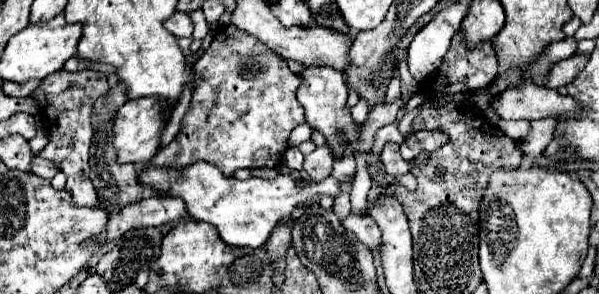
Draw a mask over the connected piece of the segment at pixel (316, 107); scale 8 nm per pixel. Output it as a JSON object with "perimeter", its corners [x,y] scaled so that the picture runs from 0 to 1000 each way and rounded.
{"perimeter":[[[513,224],[506,238],[506,252],[499,252],[503,265],[503,293],[496,306],[496,340],[503,347],[503,361],[509,367],[509,415],[523,435],[523,442],[533,442],[546,490],[553,497],[553,510],[569,531],[573,524],[573,490],[569,490],[569,469],[566,456],[579,463],[583,476],[583,497],[593,503],[596,490],[596,422],[589,415],[586,401],[586,381],[579,367],[579,293],[573,279],[573,252],[566,252],[563,238],[556,231],[533,231],[533,224]]]}

